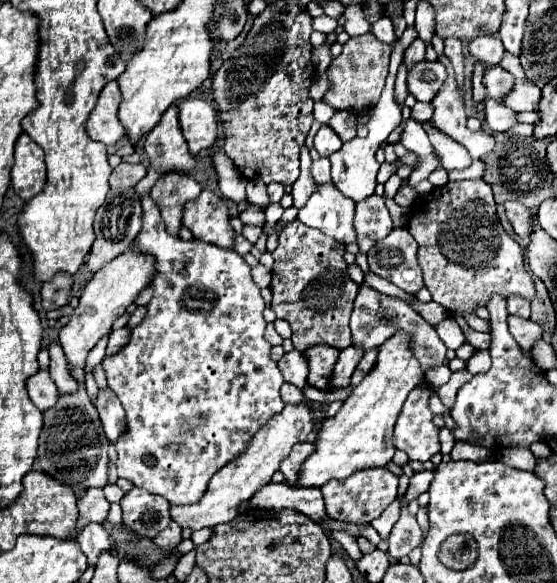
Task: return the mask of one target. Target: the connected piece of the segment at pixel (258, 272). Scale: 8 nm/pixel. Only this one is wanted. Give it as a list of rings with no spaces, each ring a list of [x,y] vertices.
[[[258,264],[251,269],[251,275],[254,282],[262,289],[270,286],[271,270],[267,267]]]

